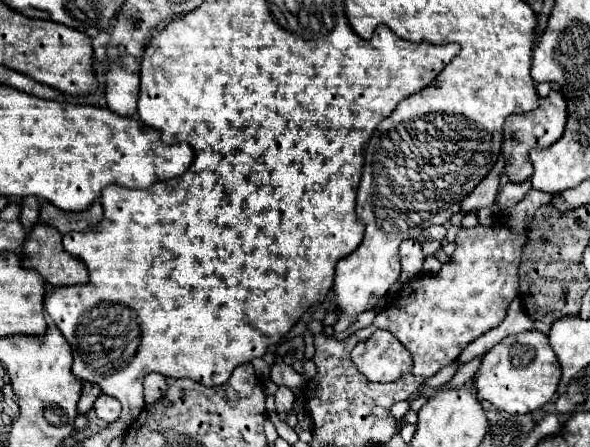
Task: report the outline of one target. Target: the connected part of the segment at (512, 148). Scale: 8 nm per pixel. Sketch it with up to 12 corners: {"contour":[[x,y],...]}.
{"contour":[[550,91],[542,103],[504,123],[506,175],[532,177],[530,147],[562,137],[566,99]]}

